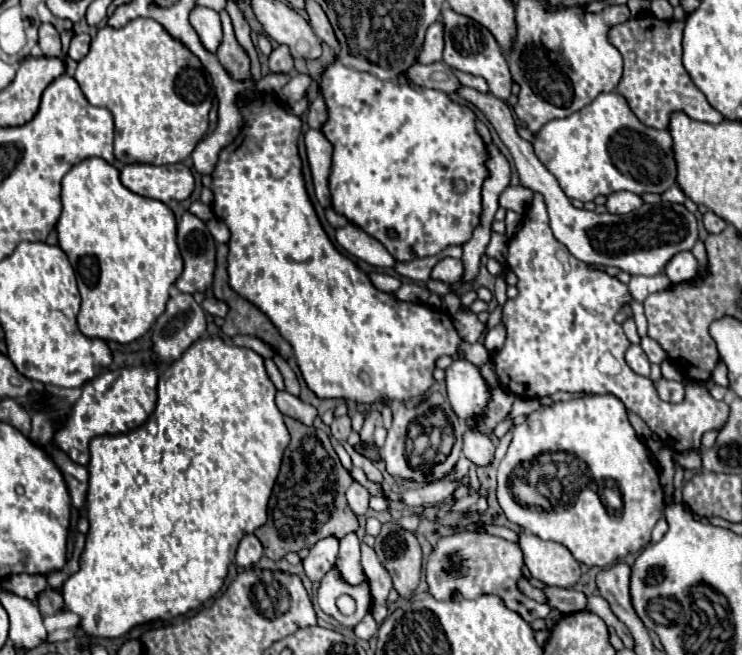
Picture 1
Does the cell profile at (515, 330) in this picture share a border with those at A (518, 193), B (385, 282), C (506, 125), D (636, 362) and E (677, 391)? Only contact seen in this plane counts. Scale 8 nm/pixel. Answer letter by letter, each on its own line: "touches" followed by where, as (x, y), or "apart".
A: touches (530, 203)
B: apart
C: touches (554, 235)
D: touches (630, 367)
E: touches (667, 400)

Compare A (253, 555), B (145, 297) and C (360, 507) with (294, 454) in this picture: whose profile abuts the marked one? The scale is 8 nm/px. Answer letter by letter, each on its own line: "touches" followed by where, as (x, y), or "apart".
A: touches (260, 542)
B: apart
C: touches (347, 500)

